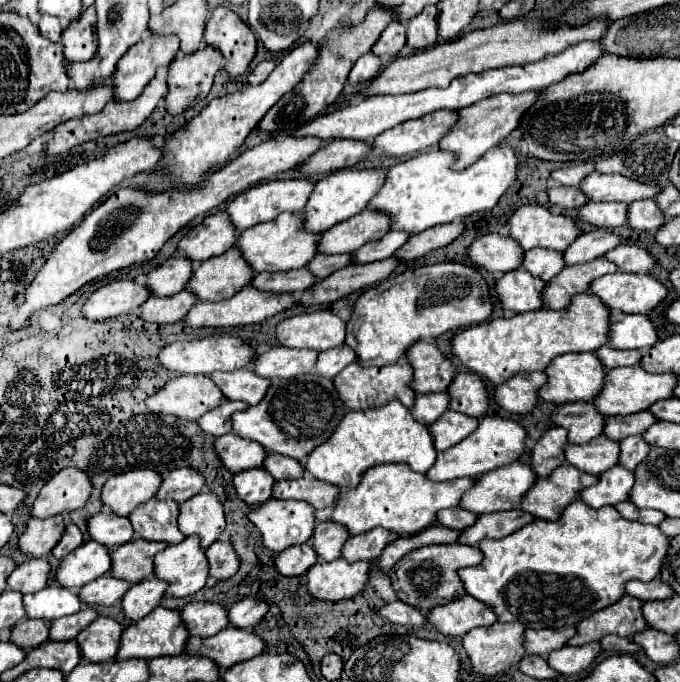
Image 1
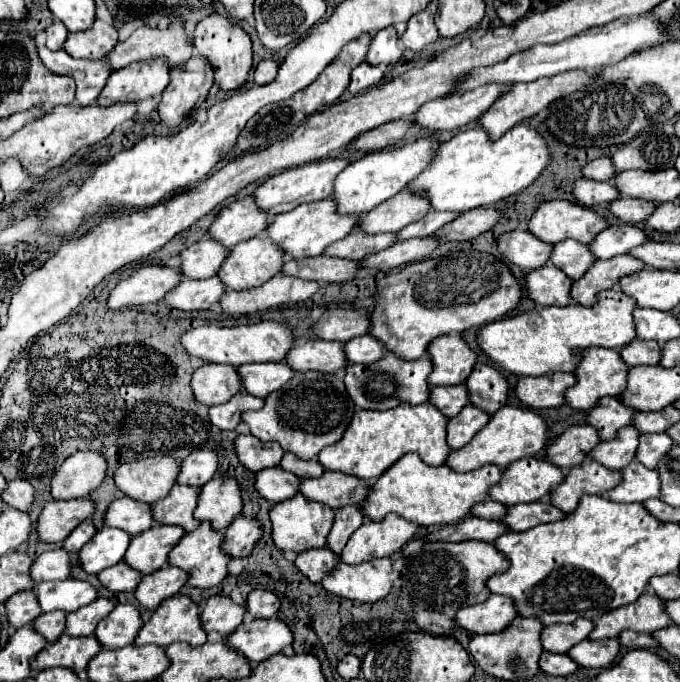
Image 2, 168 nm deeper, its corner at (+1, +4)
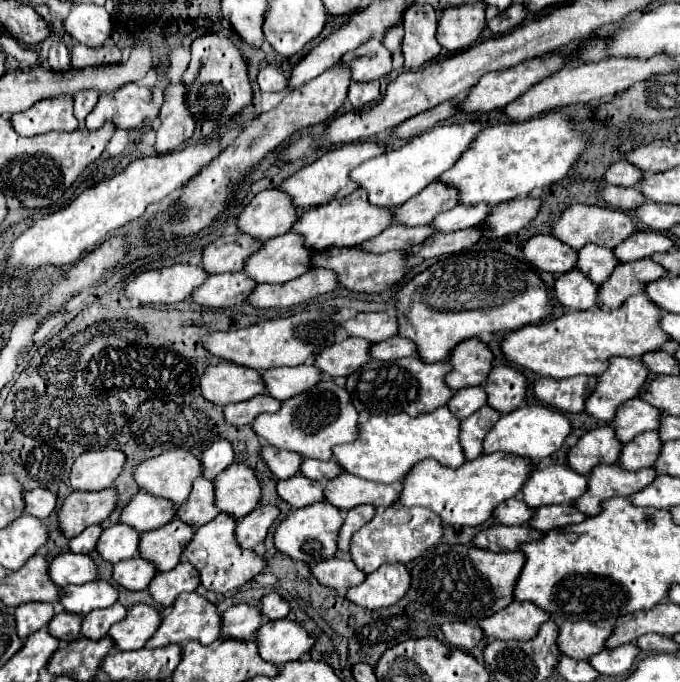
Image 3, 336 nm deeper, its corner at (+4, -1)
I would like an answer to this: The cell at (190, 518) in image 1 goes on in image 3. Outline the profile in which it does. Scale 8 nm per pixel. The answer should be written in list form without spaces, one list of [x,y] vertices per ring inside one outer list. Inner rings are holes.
[[[232,463],[214,479],[216,507],[236,521],[248,515],[260,499],[260,485],[254,471],[242,463]]]

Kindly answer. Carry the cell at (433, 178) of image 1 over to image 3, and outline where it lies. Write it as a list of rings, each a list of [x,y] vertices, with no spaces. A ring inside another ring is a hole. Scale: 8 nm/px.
[[[548,113],[546,117],[534,117],[524,123],[502,123],[482,129],[472,141],[472,147],[438,181],[456,189],[458,203],[462,205],[488,203],[494,207],[566,177],[584,147],[584,135],[562,113]]]

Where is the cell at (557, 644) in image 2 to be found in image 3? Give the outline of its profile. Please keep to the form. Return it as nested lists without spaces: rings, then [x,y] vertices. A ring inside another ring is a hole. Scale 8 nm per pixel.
[[[564,621],[560,623],[558,647],[562,655],[572,659],[588,659],[604,649],[604,641],[610,637],[612,625],[608,621]]]

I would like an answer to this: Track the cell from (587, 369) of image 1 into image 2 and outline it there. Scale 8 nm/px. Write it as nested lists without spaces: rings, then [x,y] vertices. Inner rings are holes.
[[[589,348],[581,358],[579,368],[575,370],[577,384],[571,390],[567,390],[567,404],[575,410],[591,410],[605,396],[621,396],[623,390],[627,388],[627,374],[629,366],[623,362],[619,350]]]

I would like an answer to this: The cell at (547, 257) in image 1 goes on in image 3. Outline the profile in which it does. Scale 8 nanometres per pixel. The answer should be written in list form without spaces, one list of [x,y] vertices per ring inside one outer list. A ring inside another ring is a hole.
[[[588,243],[578,251],[576,269],[584,271],[584,275],[588,275],[588,279],[592,279],[592,283],[600,285],[618,263],[620,261],[614,257],[612,249]]]

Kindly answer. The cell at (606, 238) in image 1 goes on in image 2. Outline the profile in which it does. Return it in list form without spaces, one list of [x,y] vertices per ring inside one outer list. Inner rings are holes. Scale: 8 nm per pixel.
[[[615,224],[605,230],[605,234],[599,234],[595,242],[591,242],[591,250],[595,250],[597,258],[613,258],[621,254],[629,254],[635,246],[647,244],[649,236],[643,228],[635,224]]]

